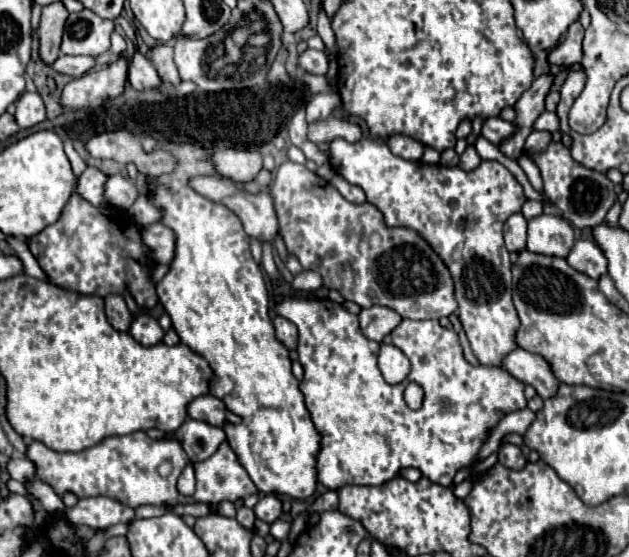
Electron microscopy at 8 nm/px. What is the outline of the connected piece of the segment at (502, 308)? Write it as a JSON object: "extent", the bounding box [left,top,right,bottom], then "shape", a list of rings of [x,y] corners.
{"extent":[330,138,526,366],"shape":[[[336,138],[330,142],[330,166],[336,174],[348,180],[354,186],[360,186],[370,204],[376,204],[384,214],[388,226],[404,226],[418,232],[432,250],[448,266],[454,280],[454,298],[458,302],[458,318],[468,336],[470,348],[480,364],[500,366],[502,358],[516,348],[514,330],[518,328],[518,314],[512,304],[510,286],[510,252],[502,240],[502,226],[510,214],[520,212],[526,202],[520,182],[510,174],[506,166],[494,160],[484,160],[476,170],[462,170],[460,166],[442,166],[442,164],[424,164],[404,160],[390,152],[386,144],[372,142],[368,138],[358,140],[356,144]]]}

